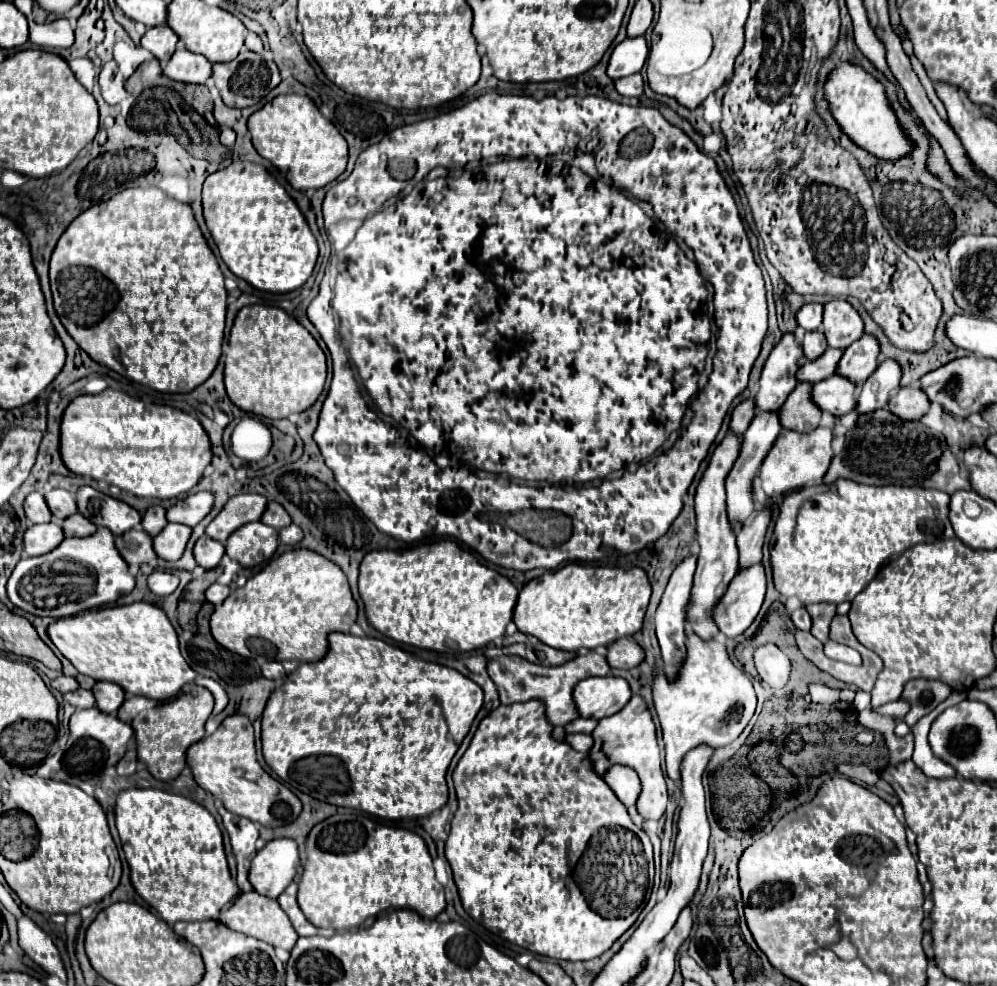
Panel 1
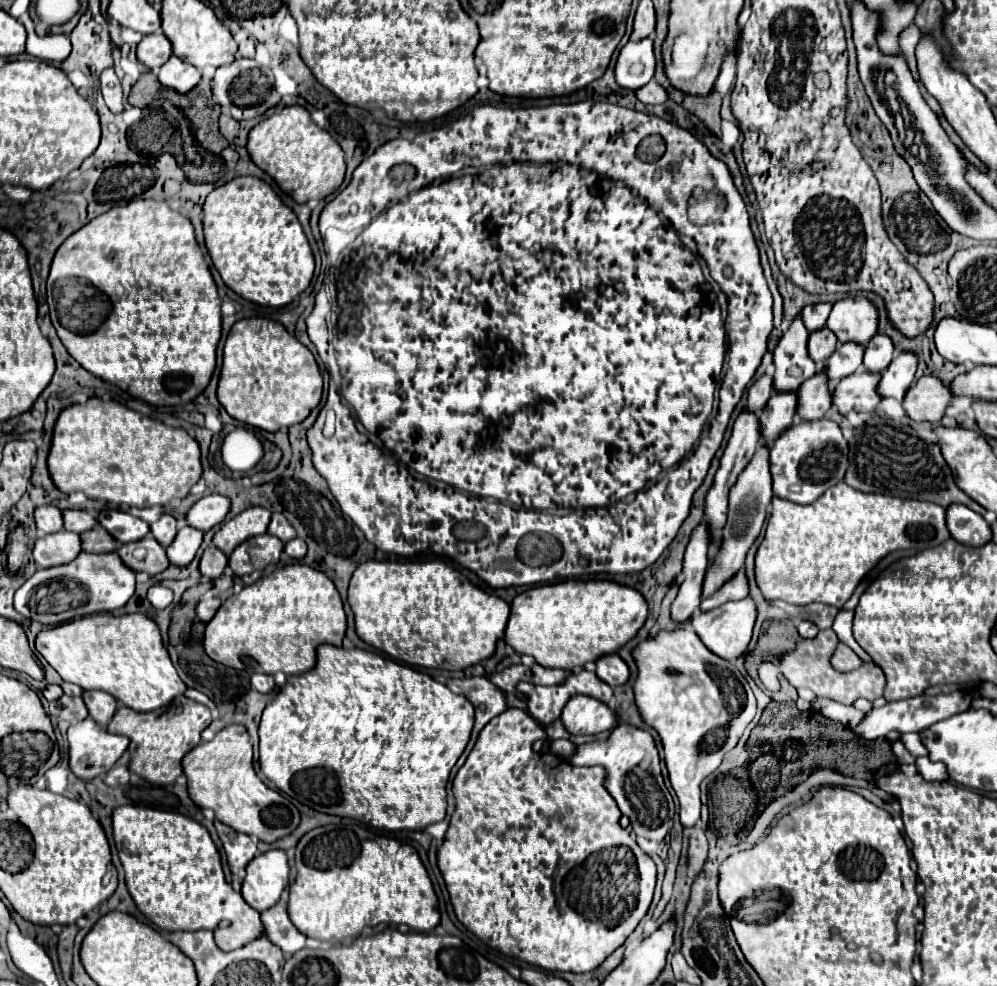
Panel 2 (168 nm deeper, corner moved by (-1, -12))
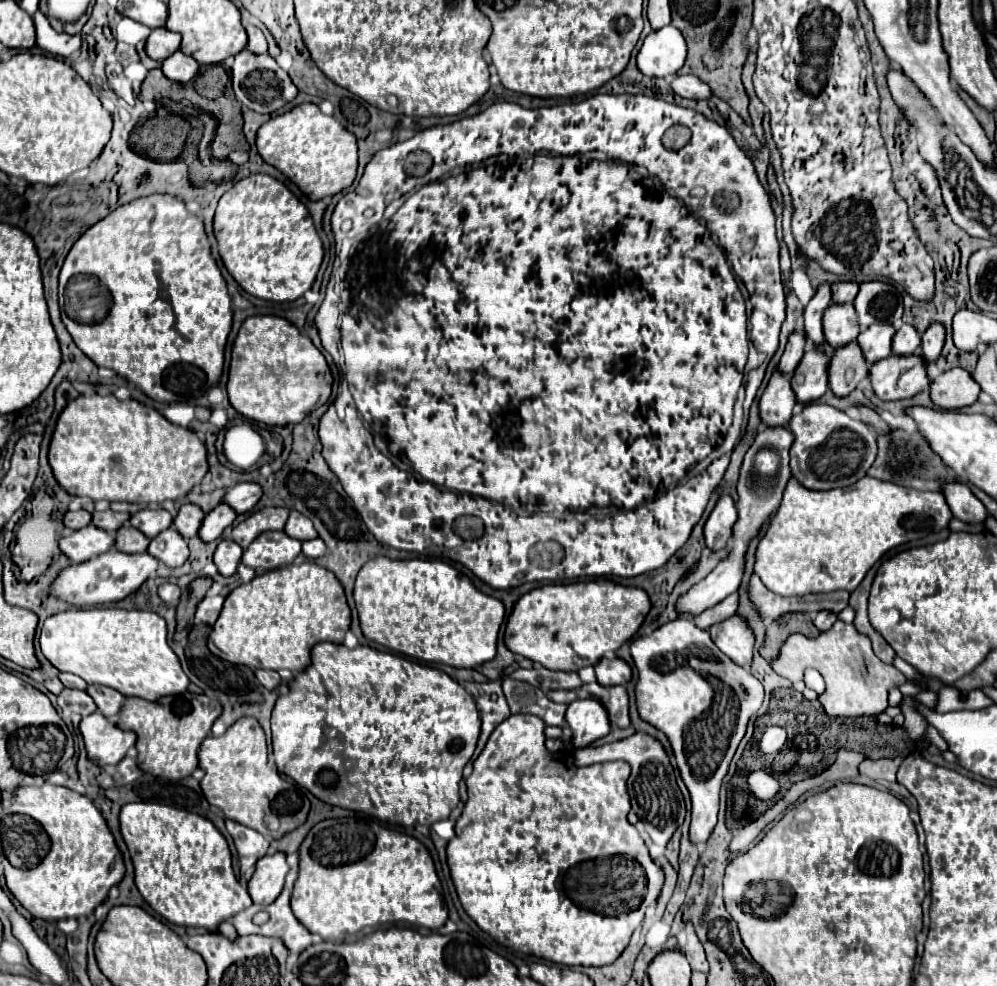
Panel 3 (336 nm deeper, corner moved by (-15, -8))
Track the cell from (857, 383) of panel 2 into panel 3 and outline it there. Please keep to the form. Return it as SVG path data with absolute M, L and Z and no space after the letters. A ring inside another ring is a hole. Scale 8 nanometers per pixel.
M889 355L871 365L871 385L879 399L905 399L931 385L921 355Z

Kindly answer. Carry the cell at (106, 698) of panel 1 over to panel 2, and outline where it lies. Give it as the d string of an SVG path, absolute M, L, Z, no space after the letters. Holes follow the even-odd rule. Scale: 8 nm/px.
M85 691L83 701L89 709L91 719L95 719L103 727L109 723L109 719L117 711L117 699L113 699L113 695L109 695L105 691Z

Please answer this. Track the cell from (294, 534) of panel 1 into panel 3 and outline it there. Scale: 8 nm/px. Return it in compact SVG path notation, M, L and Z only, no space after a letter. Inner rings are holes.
M311 539L311 541L305 541L303 543L303 553L307 559L317 559L317 557L323 557L325 555L325 543L323 539Z

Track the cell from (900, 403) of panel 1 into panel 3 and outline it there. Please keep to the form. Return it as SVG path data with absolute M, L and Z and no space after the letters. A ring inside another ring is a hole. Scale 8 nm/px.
M949 369L941 373L931 385L931 399L945 411L973 405L981 393L979 383L965 369Z

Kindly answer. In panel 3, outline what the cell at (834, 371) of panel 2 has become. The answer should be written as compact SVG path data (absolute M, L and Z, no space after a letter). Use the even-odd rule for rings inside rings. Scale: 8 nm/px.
M873 323L865 331L859 333L857 341L863 349L863 355L867 363L877 363L879 359L885 359L891 355L891 339L895 335L895 325L889 323Z

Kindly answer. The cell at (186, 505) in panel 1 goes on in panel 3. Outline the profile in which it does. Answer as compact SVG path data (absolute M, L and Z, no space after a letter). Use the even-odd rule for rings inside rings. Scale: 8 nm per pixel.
M249 481L249 483L239 483L233 489L229 489L223 501L229 503L237 513L247 513L261 499L261 495L263 495L261 485Z

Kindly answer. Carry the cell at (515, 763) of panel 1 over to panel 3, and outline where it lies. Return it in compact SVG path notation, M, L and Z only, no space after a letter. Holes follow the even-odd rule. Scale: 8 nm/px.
M511 715L505 719L489 737L485 749L473 763L473 773L467 777L467 803L461 813L461 817L455 823L455 837L447 845L447 865L451 871L451 879L455 885L455 891L459 895L459 901L465 909L465 913L495 941L499 941L505 947L511 947L515 951L535 955L539 959L559 963L559 965L591 965L601 967L611 961L615 961L621 955L633 931L641 925L645 917L645 909L651 901L659 897L661 885L663 885L663 871L651 861L649 851L639 837L637 829L627 821L627 813L631 809L629 795L627 795L627 779L629 779L629 763L625 761L613 761L613 763L599 763L591 767L577 767L573 761L571 751L557 751L549 753L545 749L545 735L543 735L543 723L535 715ZM619 897L623 897L629 903L625 905L625 913L619 915Z

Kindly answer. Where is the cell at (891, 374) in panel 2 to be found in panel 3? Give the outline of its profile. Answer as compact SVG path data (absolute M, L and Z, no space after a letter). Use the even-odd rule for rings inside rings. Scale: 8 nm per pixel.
M933 321L923 333L923 357L927 359L927 363L933 363L939 357L943 343L945 343L945 325Z

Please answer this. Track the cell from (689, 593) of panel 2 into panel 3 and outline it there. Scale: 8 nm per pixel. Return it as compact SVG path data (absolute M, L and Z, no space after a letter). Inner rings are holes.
M723 495L715 509L711 511L707 523L705 523L705 541L707 541L707 547L711 549L723 549L731 535L733 535L733 525L735 525L735 519L737 519L737 509L735 509L735 503L729 495Z

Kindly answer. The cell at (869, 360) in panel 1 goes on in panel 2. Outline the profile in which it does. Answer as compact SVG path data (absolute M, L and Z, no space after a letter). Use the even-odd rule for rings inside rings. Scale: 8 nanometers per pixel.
M875 335L867 347L865 347L865 355L863 355L863 369L867 373L881 373L889 367L893 359L893 343L887 335Z

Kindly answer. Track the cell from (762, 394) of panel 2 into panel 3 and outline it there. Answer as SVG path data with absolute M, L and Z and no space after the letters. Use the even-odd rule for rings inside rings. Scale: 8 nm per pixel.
M795 329L795 331L789 335L785 353L783 353L783 357L781 357L777 369L779 369L779 371L785 371L787 375L793 375L795 367L799 365L803 353L805 353L805 345L807 345L807 337L805 337L805 333Z

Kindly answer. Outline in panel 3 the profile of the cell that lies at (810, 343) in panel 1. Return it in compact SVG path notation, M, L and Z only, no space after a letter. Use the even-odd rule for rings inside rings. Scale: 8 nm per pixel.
M831 303L823 315L823 335L833 347L843 347L857 339L859 321L853 303Z

